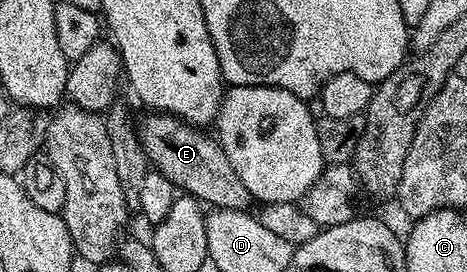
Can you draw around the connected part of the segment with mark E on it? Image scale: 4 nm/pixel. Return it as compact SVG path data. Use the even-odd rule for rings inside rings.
M168 112L151 114L141 129L140 145L154 170L169 178L180 192L197 199L212 208L227 211L247 211L255 200L249 189L241 184L241 179L229 164L228 157L221 149L218 140L205 135L198 126Z

